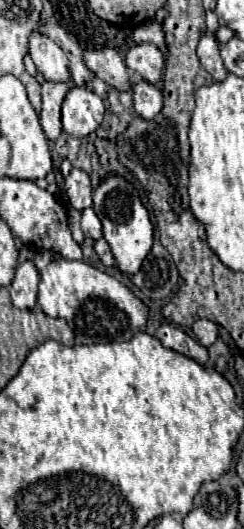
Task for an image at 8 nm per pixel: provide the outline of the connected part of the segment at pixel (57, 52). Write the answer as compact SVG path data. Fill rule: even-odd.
M32 33L30 41L28 41L28 53L30 53L36 69L48 81L70 79L68 57L66 57L66 53L52 39L42 37L38 33Z

